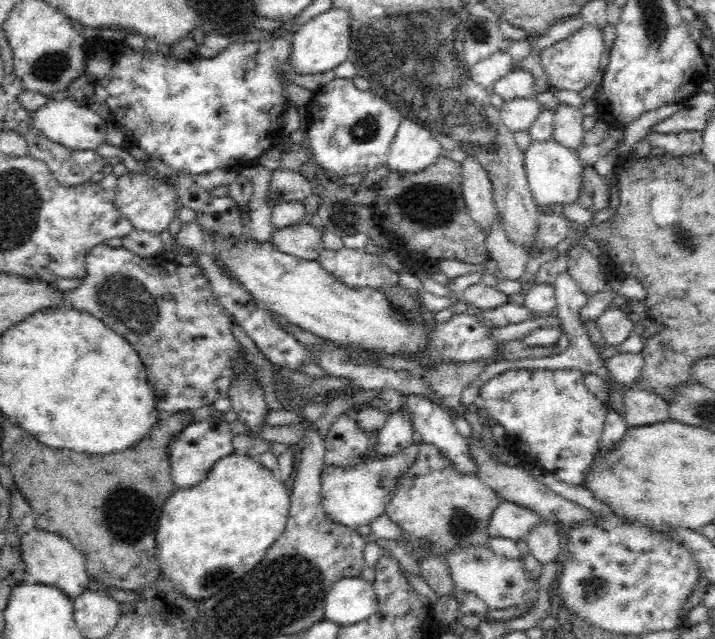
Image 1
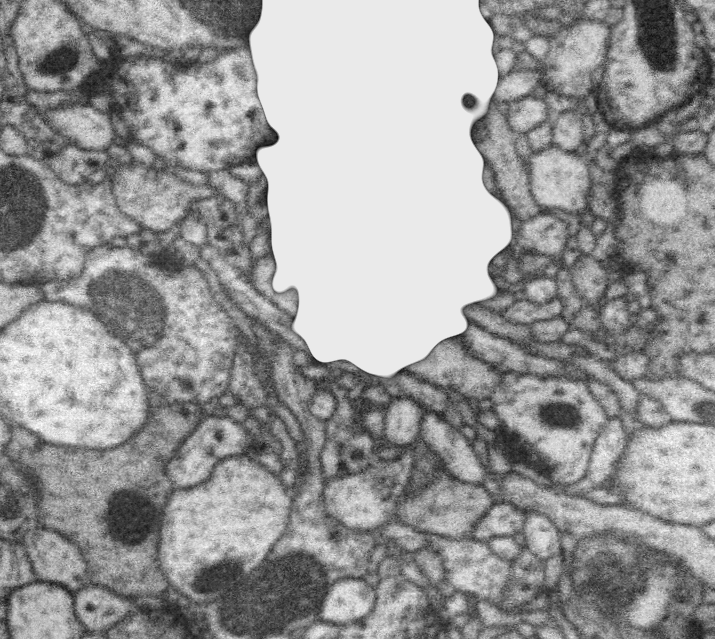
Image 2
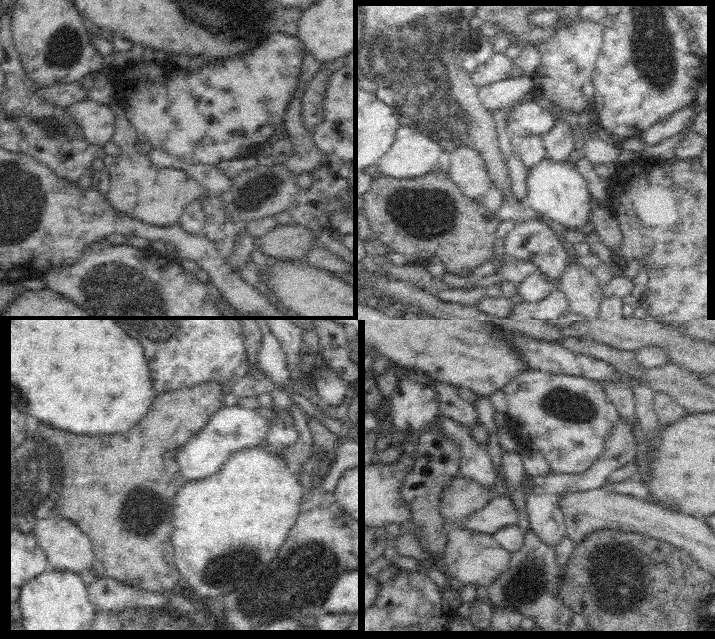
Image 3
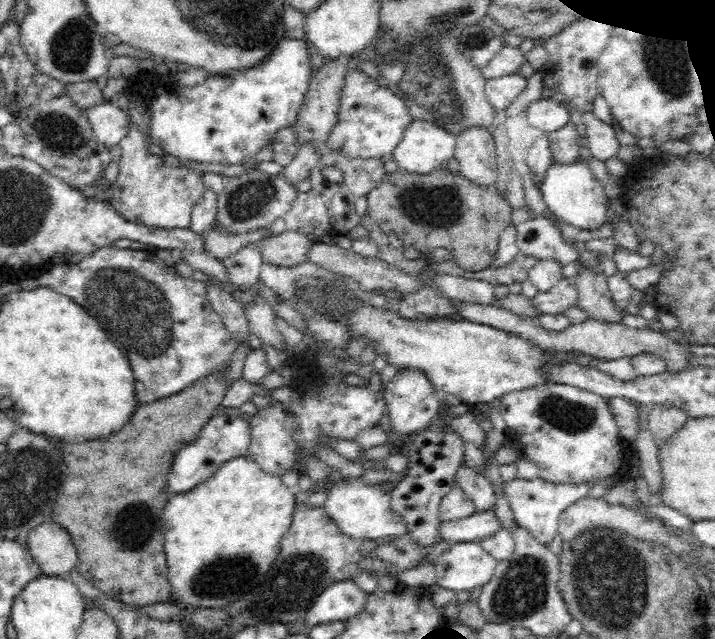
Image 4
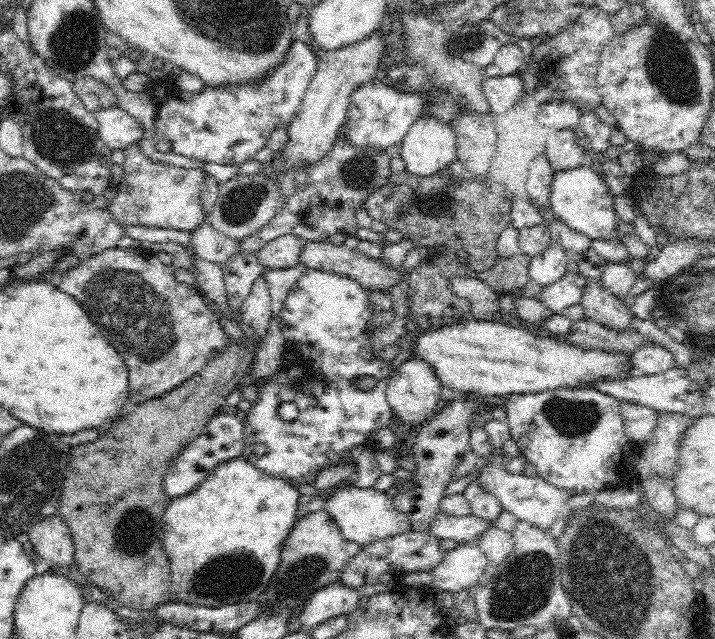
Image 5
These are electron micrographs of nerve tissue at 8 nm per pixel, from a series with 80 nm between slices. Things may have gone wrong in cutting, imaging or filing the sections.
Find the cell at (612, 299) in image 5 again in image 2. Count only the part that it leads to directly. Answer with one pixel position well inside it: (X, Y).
(589, 277)

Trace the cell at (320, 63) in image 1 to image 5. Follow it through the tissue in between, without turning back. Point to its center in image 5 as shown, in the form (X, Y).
(351, 12)

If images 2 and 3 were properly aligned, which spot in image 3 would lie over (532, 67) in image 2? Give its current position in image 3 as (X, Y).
(524, 73)

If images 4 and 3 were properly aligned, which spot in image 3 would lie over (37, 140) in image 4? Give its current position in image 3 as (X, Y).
(32, 136)

